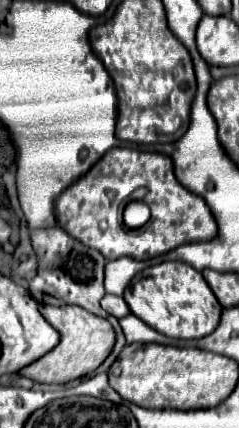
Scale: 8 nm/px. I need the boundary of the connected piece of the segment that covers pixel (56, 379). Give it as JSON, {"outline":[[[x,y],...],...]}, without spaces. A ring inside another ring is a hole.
{"outline":[[[39,304],[39,312],[59,332],[61,342],[49,354],[45,354],[45,358],[39,358],[37,362],[25,366],[21,370],[25,378],[31,378],[35,382],[45,382],[45,384],[65,384],[85,374],[91,374],[111,354],[115,346],[115,330],[107,320],[85,312],[81,306],[55,308],[55,306]]]}

